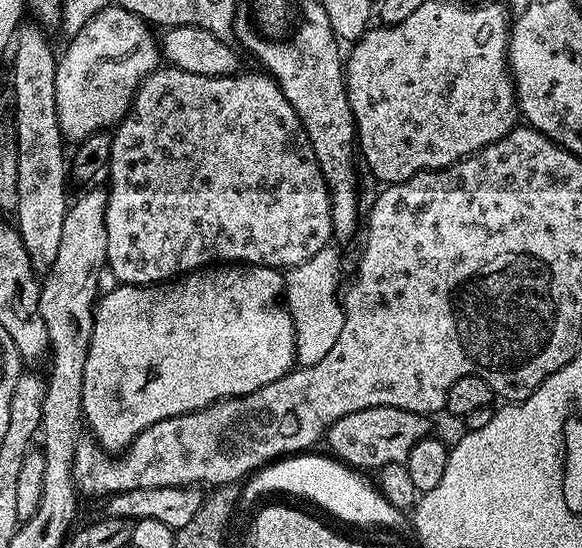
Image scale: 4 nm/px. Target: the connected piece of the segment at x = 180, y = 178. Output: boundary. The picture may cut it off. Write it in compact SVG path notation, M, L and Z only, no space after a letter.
M161 66L156 71L140 83L136 96L132 99L132 111L124 117L122 121L122 129L124 128L124 164L128 168L132 168L132 180L136 183L136 188L119 188L118 185L107 185L108 205L106 206L106 265L114 272L114 278L119 280L120 284L139 284L141 286L151 286L161 282L167 282L173 278L179 277L181 274L187 274L203 269L205 266L215 265L217 262L235 262L238 264L261 264L267 268L275 268L277 270L287 270L296 264L306 262L312 257L313 252L317 248L329 247L330 241L333 239L332 223L330 222L330 194L328 187L324 181L322 170L318 166L318 158L314 158L314 150L310 138L306 138L306 130L302 126L302 122L298 118L298 114L294 114L294 106L290 106L290 102L286 102L286 98L282 94L282 90L276 84L271 76L263 71L256 72L241 71L234 76L203 76L202 74L190 74L183 72L180 68L171 66Z

